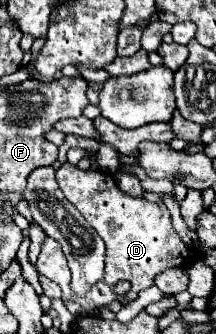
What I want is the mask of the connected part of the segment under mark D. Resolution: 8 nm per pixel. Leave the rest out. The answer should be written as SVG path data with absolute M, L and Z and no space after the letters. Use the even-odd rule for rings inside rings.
M65 162L59 170L57 170L57 182L59 188L63 190L65 198L83 214L83 218L95 228L95 232L103 238L105 242L105 276L99 280L91 288L91 292L87 292L87 296L83 298L75 298L69 290L69 266L67 260L63 256L63 250L59 246L59 242L55 242L53 238L47 238L39 260L35 264L37 272L47 276L49 280L57 282L63 290L63 300L73 300L77 304L83 306L85 312L93 312L105 304L111 304L113 300L121 300L121 302L131 302L137 298L137 294L143 288L153 286L155 278L171 268L181 268L187 260L197 260L199 252L195 252L193 246L187 246L181 236L177 234L177 230L171 224L171 214L165 208L165 204L155 204L149 202L145 198L133 198L129 194L125 194L123 190L119 190L119 186L115 184L115 178L107 172L101 170L81 170L69 162ZM121 280L129 280L131 282L131 290L125 296L115 294L115 284Z

